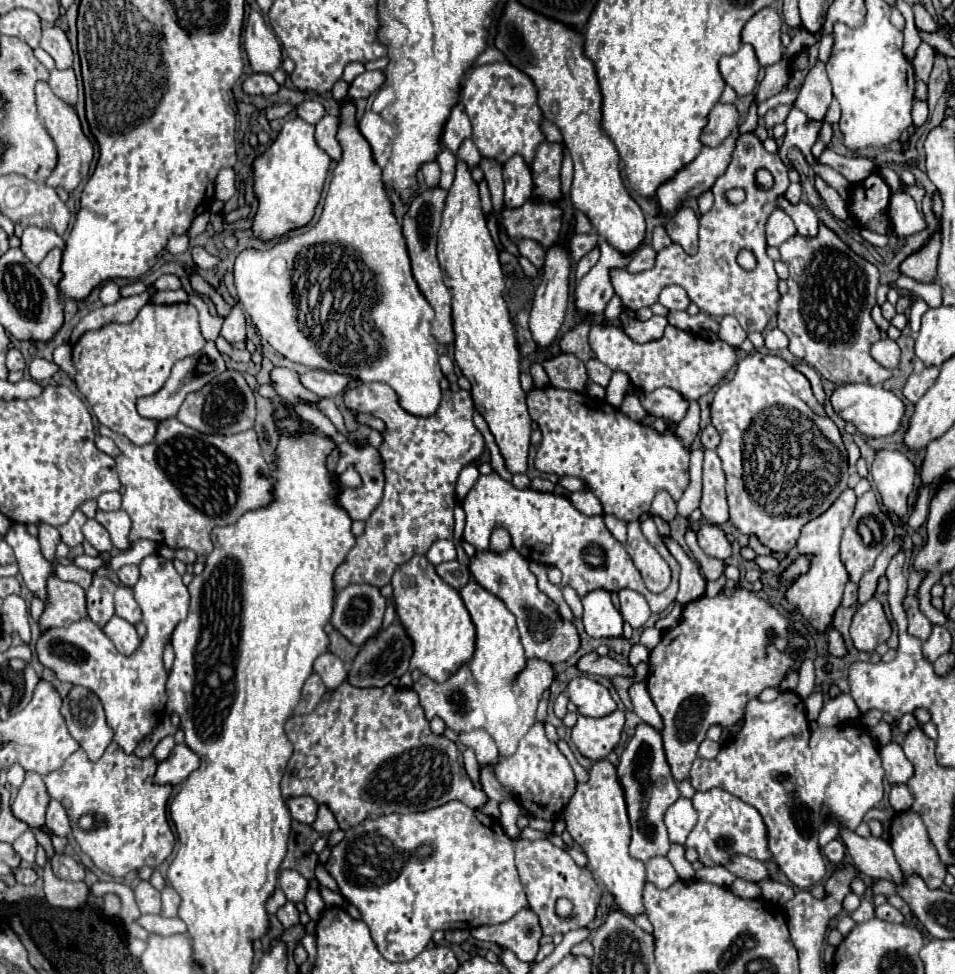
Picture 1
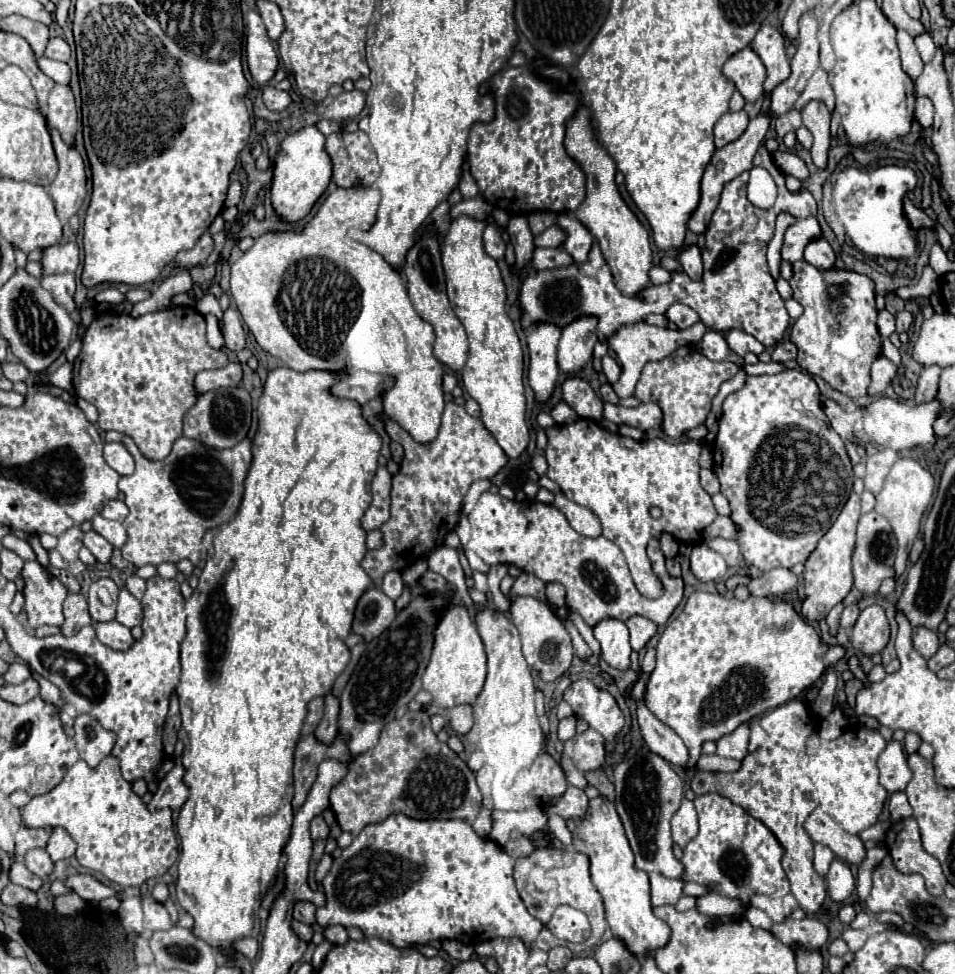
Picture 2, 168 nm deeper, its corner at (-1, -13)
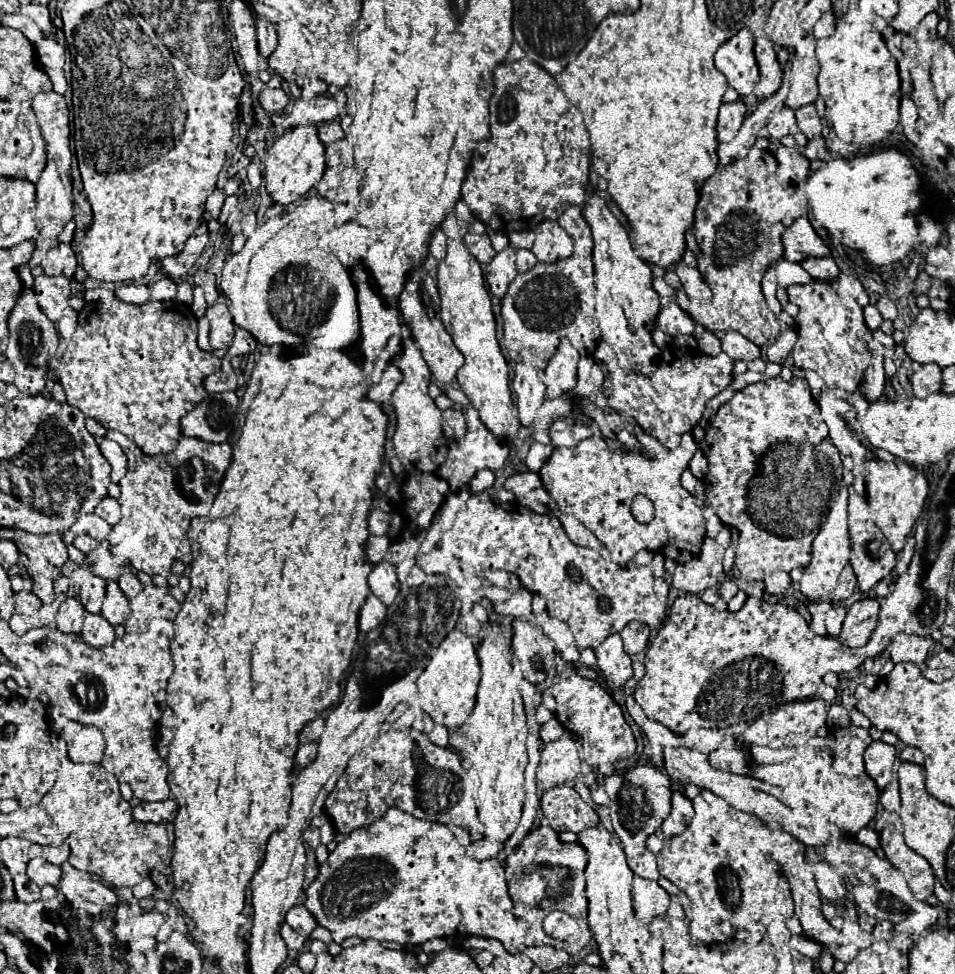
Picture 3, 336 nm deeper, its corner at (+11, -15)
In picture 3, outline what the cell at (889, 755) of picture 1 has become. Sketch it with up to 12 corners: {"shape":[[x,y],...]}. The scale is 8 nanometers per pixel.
{"shape":[[872,741],[864,769],[878,789],[894,779],[896,751]]}

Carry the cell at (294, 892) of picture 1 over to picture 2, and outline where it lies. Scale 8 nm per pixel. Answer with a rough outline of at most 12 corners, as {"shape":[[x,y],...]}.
{"shape":[[294,903],[294,919],[314,923],[314,903]]}

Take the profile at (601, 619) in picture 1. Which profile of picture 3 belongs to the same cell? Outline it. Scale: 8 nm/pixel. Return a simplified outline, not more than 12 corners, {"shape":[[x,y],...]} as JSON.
{"shape":[[618,633],[594,651],[598,667],[614,685],[632,677],[632,661]]}

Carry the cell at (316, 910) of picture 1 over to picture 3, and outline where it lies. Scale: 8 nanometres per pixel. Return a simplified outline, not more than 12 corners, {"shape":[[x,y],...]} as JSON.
{"shape":[[390,807],[306,889],[334,943],[526,949],[504,861]]}

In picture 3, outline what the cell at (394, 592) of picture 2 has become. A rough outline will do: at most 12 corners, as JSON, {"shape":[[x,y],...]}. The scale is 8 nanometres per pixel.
{"shape":[[378,563],[368,575],[368,593],[390,605],[398,579],[390,563]]}

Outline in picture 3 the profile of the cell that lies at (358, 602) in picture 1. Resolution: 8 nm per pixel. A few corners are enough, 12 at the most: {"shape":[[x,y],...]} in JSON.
{"shape":[[372,595],[364,599],[358,617],[360,631],[368,633],[380,621],[384,605]]}

